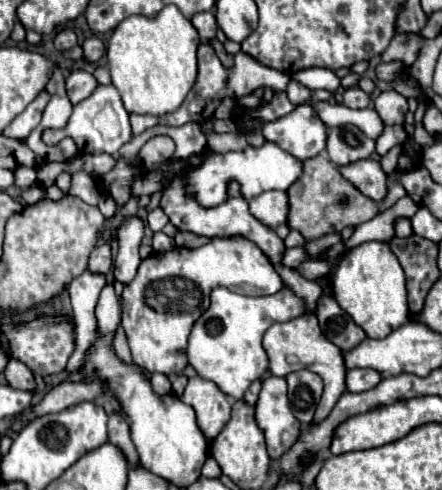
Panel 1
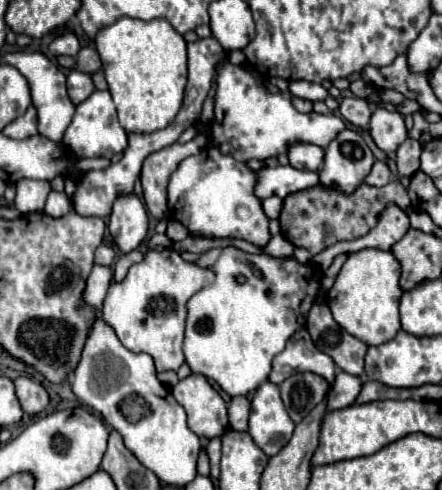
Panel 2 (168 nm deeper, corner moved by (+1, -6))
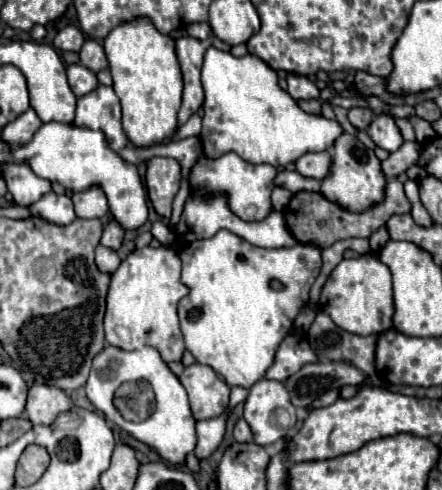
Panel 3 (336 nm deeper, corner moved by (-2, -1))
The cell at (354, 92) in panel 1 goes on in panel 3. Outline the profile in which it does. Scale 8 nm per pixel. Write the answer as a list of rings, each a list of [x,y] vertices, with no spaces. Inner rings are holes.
[[[356,107],[356,109],[350,109],[350,111],[348,111],[348,119],[350,119],[350,123],[352,123],[356,129],[366,129],[366,127],[370,125],[372,117],[374,117],[374,113],[372,113],[370,109],[360,109],[360,107]]]

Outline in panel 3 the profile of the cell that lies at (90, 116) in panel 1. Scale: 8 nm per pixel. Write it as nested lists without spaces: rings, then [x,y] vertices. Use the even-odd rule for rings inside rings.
[[[98,85],[94,91],[78,99],[74,125],[104,131],[114,151],[120,151],[122,147],[128,145],[128,137],[122,129],[120,119],[122,119],[120,101],[112,87]]]

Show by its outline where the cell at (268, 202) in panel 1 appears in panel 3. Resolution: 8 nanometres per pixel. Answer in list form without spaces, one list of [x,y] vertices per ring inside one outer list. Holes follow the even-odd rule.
[[[276,187],[276,189],[272,191],[272,207],[274,207],[276,211],[284,211],[290,199],[292,199],[292,193],[290,193],[288,189]]]

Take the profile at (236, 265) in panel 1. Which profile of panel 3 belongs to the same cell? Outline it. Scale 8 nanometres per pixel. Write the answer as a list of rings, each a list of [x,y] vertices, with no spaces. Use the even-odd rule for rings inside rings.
[[[166,247],[136,249],[112,273],[104,315],[106,341],[124,351],[152,345],[160,351],[166,363],[180,361],[184,353],[184,339],[176,307],[186,293],[188,289],[180,283],[180,259],[174,251]]]

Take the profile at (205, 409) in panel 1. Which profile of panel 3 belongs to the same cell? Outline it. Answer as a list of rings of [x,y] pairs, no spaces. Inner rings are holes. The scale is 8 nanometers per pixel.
[[[192,363],[184,369],[180,381],[188,391],[190,407],[194,407],[194,419],[218,417],[228,407],[230,387],[214,373],[212,367]]]

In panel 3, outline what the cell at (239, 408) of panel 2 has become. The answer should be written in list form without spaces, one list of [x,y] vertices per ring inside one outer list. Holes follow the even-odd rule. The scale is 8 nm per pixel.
[[[240,419],[236,423],[236,427],[234,427],[234,439],[238,443],[250,443],[252,441],[252,431],[250,431],[250,427],[248,427],[248,423],[244,419]]]

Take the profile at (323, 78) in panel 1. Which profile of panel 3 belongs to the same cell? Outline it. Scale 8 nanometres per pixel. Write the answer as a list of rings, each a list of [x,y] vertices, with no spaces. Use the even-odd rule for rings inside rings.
[[[290,73],[286,77],[286,81],[288,81],[288,93],[296,101],[300,101],[300,99],[318,99],[320,97],[318,87],[308,77],[304,77],[304,75]]]

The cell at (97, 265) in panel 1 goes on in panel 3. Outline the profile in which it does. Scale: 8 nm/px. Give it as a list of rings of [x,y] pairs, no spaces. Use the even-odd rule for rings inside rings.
[[[110,221],[110,223],[104,227],[104,233],[102,233],[100,243],[102,243],[104,247],[118,249],[118,247],[122,245],[122,239],[124,239],[124,229],[120,227],[118,221]]]

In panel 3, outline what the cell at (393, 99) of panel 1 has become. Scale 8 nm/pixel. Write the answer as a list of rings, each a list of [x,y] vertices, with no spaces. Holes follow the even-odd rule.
[[[380,113],[380,115],[374,117],[372,125],[368,127],[368,135],[370,135],[370,139],[378,147],[386,149],[388,153],[394,153],[404,143],[404,139],[402,139],[402,135],[400,135],[394,119],[388,117],[388,115],[384,115],[384,113]]]

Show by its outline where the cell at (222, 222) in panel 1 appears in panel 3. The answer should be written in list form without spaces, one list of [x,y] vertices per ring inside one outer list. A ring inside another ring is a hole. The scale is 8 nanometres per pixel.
[[[226,153],[218,157],[216,161],[208,161],[206,157],[200,157],[198,163],[190,171],[190,187],[192,189],[204,189],[204,191],[224,191],[228,193],[228,203],[234,215],[238,215],[244,221],[260,221],[272,211],[270,193],[274,189],[274,177],[276,169],[272,165],[252,165],[238,157],[236,153]]]

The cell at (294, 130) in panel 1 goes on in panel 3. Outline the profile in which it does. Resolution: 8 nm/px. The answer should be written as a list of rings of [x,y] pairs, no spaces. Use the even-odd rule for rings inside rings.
[[[326,151],[322,153],[306,153],[296,161],[296,171],[304,177],[312,177],[322,181],[328,175],[328,169],[332,165],[332,159]]]

